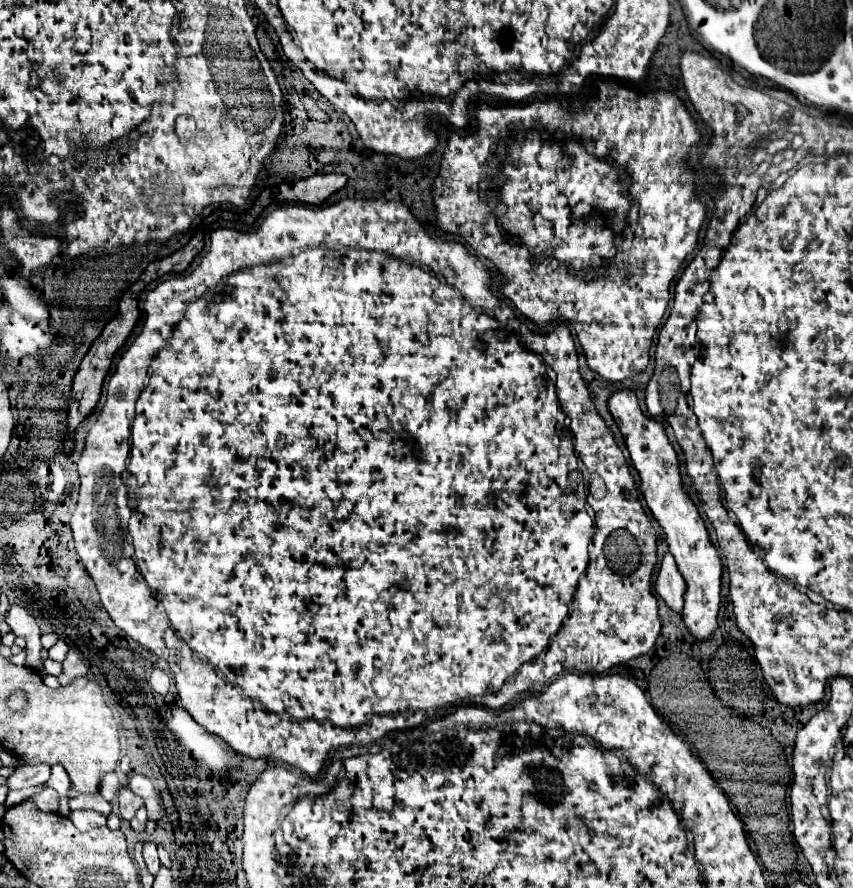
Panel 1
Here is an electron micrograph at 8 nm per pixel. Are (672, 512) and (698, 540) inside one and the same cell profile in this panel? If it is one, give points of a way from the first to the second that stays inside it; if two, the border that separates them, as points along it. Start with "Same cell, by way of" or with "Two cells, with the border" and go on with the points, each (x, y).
Same cell, by way of (687, 526)

